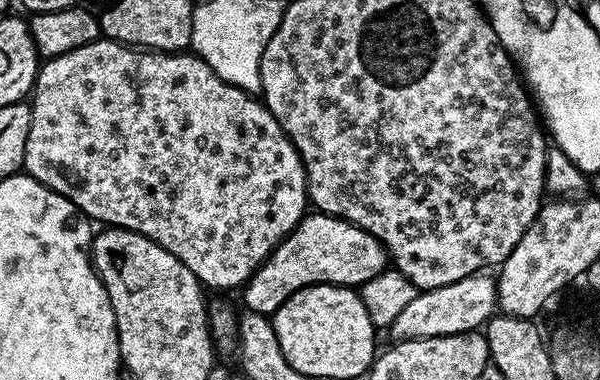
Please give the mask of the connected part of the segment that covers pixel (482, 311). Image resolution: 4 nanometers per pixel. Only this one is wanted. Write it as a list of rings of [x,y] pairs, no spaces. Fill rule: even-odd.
[[[474,275],[467,279],[459,279],[455,283],[447,283],[447,287],[435,287],[428,291],[418,292],[415,299],[411,299],[411,303],[407,303],[407,307],[403,307],[403,311],[399,311],[399,315],[395,315],[395,319],[388,325],[387,333],[393,336],[394,342],[398,341],[414,341],[415,339],[423,339],[424,337],[446,337],[447,335],[455,335],[456,333],[471,333],[480,330],[482,326],[488,322],[489,318],[494,316],[497,309],[497,282],[489,275]]]

